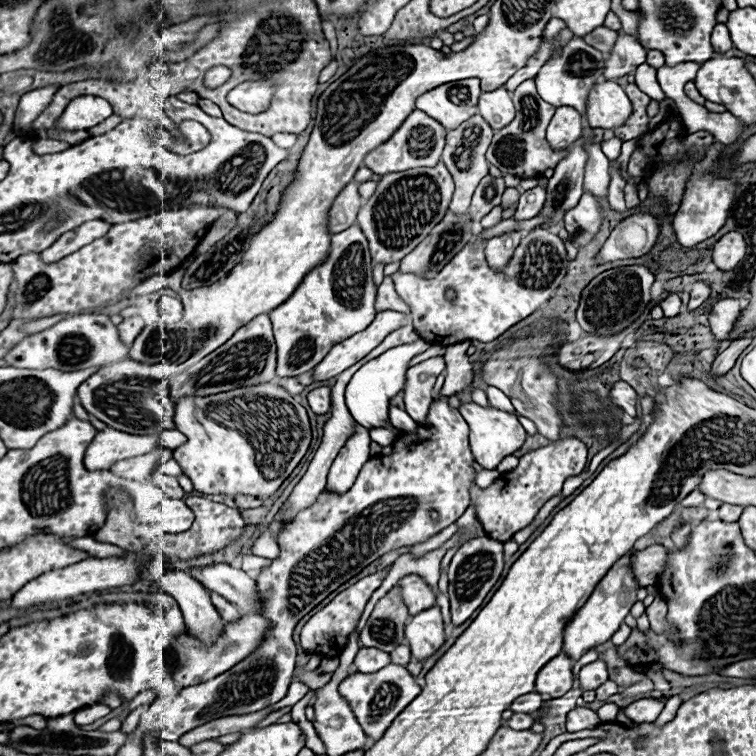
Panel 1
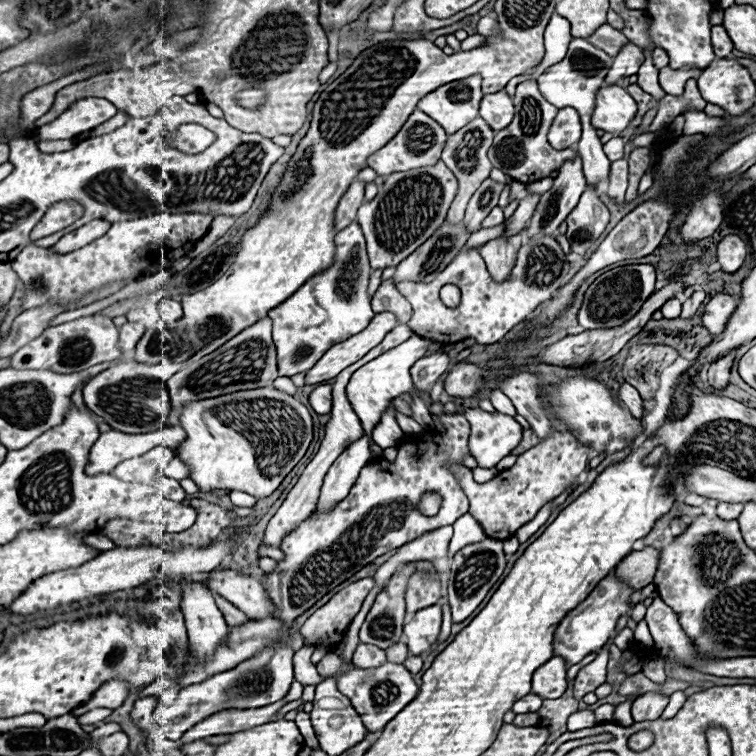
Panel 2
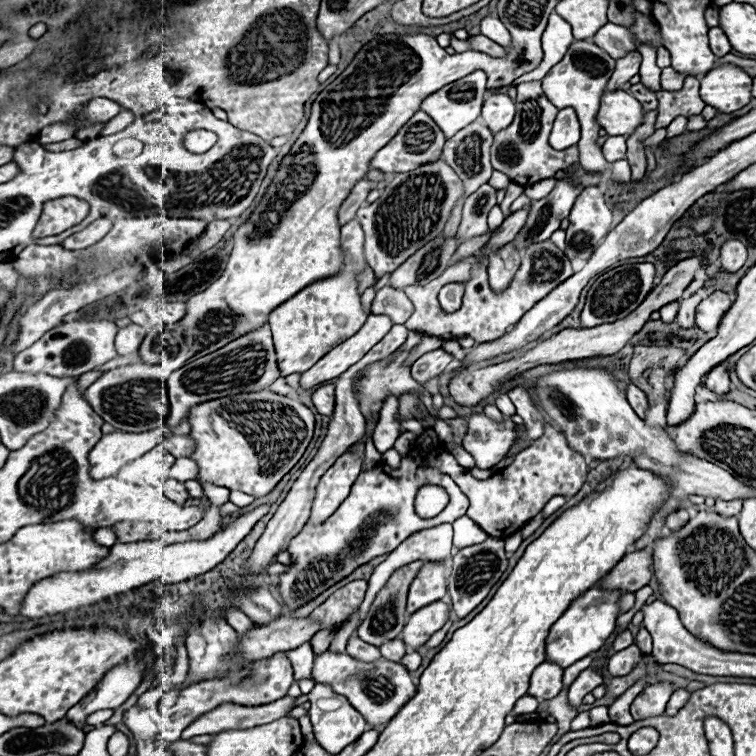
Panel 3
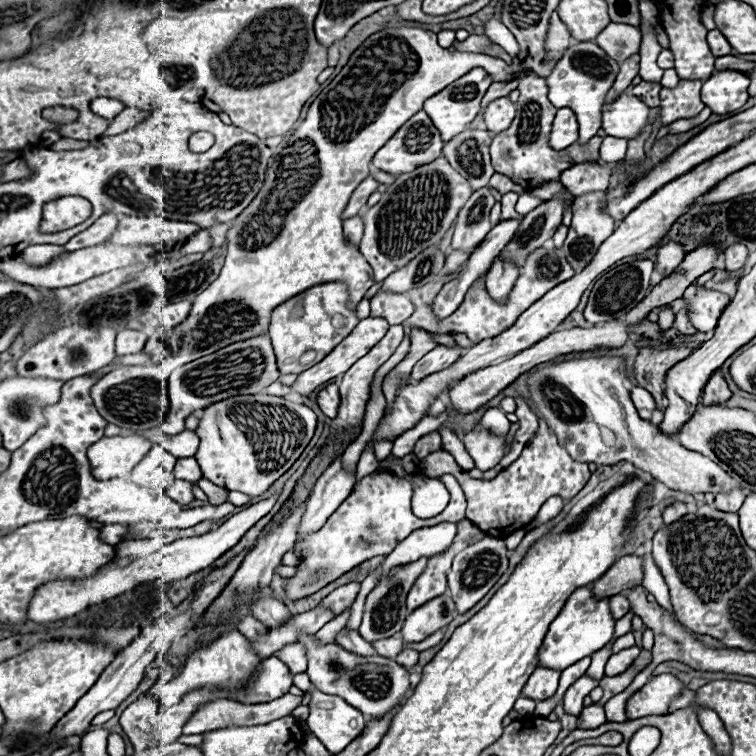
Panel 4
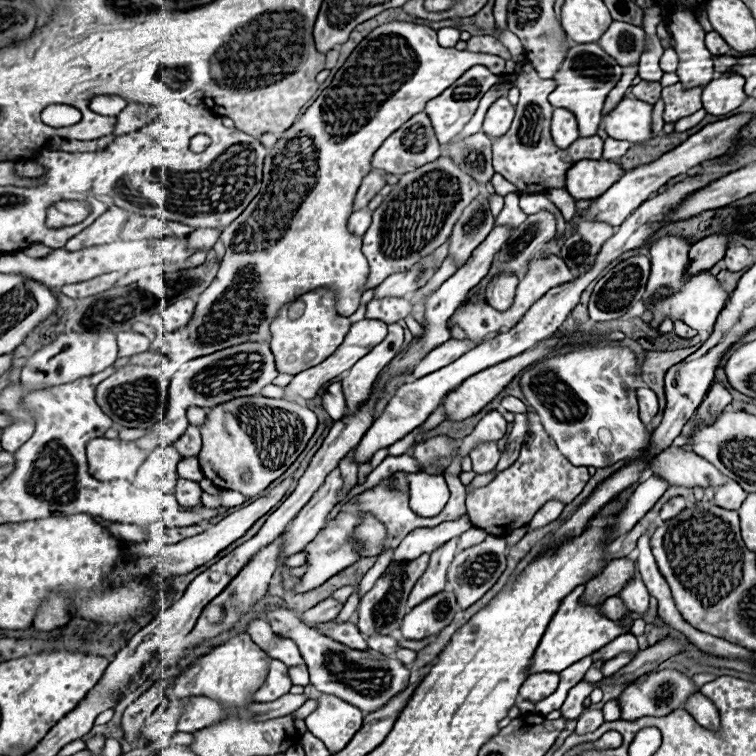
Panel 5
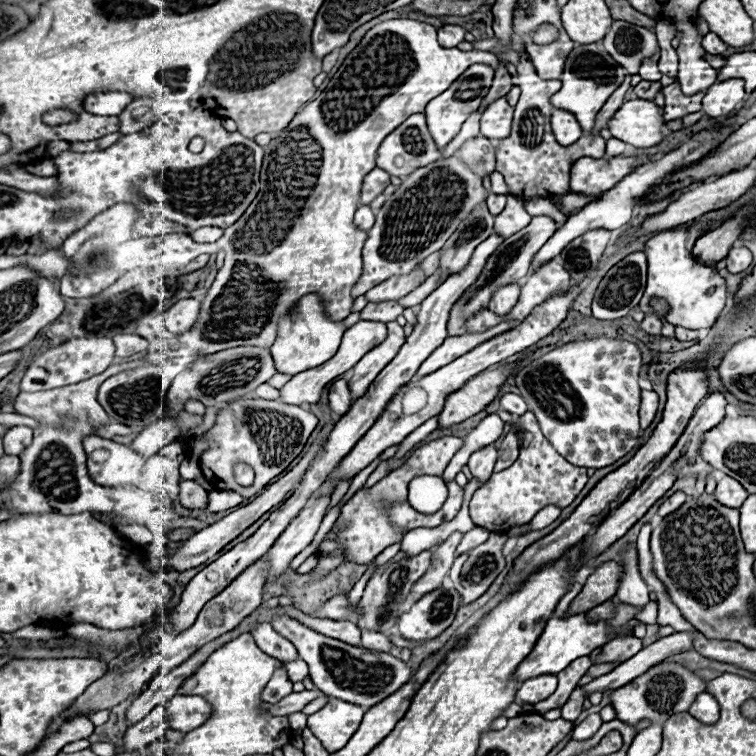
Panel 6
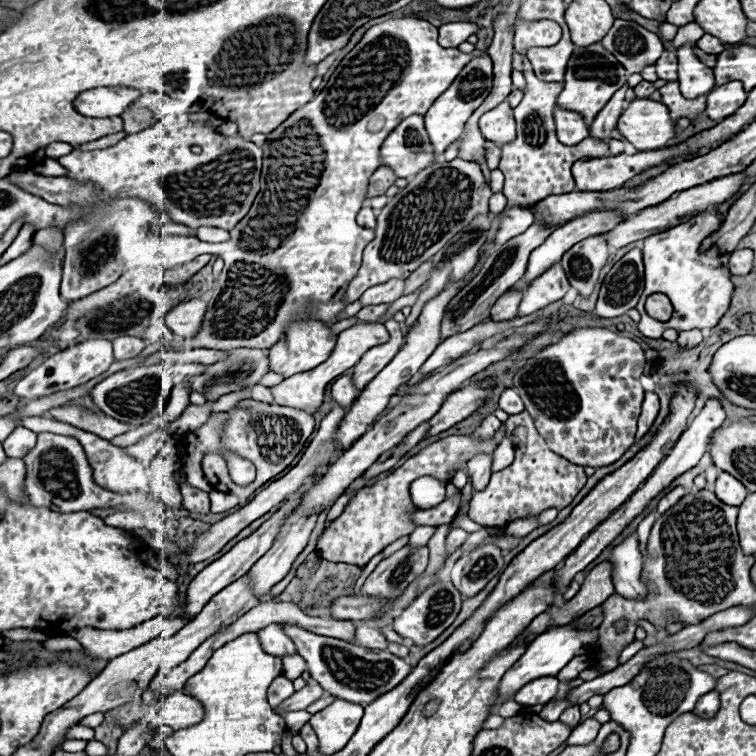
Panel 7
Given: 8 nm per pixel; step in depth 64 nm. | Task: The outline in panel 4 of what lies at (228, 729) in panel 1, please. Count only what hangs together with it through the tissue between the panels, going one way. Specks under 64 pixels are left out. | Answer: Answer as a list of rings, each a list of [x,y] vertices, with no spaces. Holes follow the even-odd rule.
[[[284,694],[274,702],[264,704],[240,704],[234,700],[214,700],[198,710],[182,728],[186,736],[206,734],[228,726],[254,726],[290,716],[290,712],[302,704],[302,696]]]

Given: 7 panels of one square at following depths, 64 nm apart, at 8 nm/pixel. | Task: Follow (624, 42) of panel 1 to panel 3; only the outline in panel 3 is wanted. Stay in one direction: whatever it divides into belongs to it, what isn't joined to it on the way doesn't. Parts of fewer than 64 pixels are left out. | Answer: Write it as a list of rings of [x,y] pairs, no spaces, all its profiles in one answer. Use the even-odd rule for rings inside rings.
[[[632,50],[630,54],[616,60],[616,68],[608,80],[608,90],[618,90],[624,82],[628,82],[634,74],[638,74],[642,56],[638,50]]]

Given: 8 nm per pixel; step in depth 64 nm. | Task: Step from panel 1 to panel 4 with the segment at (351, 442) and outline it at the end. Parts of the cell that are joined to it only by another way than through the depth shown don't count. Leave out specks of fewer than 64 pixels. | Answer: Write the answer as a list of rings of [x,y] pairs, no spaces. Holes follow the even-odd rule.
[[[336,458],[314,484],[314,490],[308,498],[308,508],[300,522],[298,538],[320,530],[326,518],[330,518],[330,514],[334,514],[334,510],[338,510],[338,506],[350,496],[354,482],[356,472],[346,470],[342,466],[342,458]]]

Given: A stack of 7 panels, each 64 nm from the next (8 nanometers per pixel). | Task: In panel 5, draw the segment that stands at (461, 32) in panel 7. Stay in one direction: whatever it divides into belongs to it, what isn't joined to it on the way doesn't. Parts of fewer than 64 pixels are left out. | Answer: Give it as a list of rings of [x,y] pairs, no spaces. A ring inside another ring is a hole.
[[[456,28],[438,30],[438,44],[442,48],[452,48],[452,46],[456,46],[458,40],[460,40],[460,30],[456,30]]]

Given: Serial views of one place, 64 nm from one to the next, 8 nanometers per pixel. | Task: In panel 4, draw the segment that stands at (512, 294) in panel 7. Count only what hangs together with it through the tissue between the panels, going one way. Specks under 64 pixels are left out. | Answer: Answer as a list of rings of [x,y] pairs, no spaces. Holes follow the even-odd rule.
[[[496,258],[490,266],[490,270],[486,272],[486,288],[488,288],[488,294],[498,300],[498,302],[504,302],[518,278],[518,270],[520,266],[510,262],[510,260],[500,260]]]

